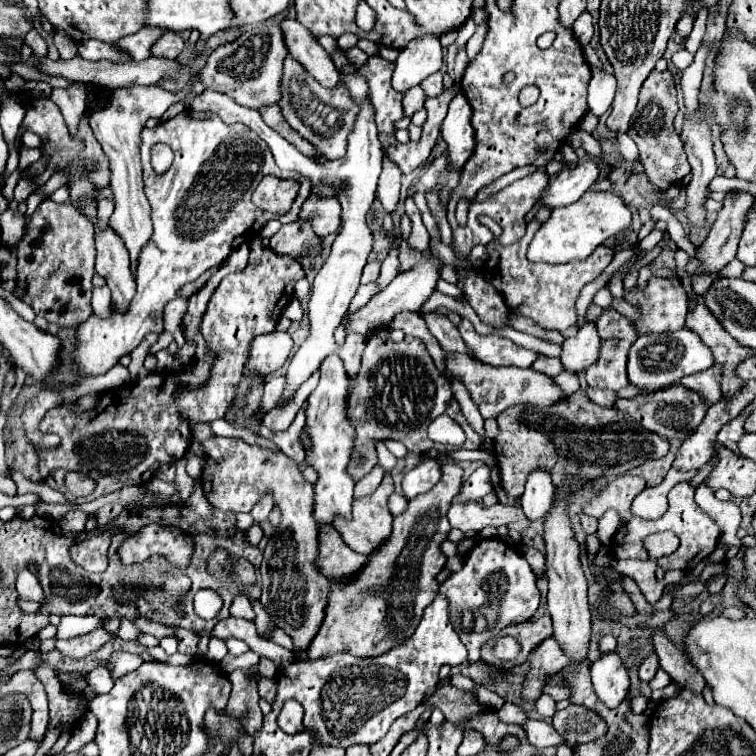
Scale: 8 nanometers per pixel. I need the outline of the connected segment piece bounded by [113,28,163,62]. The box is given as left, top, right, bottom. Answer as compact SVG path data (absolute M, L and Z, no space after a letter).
M141 28L139 32L125 36L123 40L113 42L115 48L123 48L123 52L131 52L133 60L145 60L151 54L151 46L153 42L163 34L163 30L159 28Z

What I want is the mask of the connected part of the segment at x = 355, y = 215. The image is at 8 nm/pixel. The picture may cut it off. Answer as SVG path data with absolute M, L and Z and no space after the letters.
M335 48L335 52L331 54L331 60L337 68L337 72L341 74L343 78L343 84L345 88L349 90L349 96L355 98L355 104L359 106L359 114L357 114L357 120L355 120L355 126L351 130L351 136L349 136L349 146L347 146L347 154L339 160L333 160L333 162L313 162L309 156L301 154L295 146L291 146L283 136L279 136L275 130L271 130L261 114L253 108L245 108L241 104L235 104L235 100L231 100L229 96L225 94L219 94L219 92L203 92L201 96L197 96L193 102L191 102L191 108L193 110L205 110L205 112L215 112L219 116L223 116L223 122L227 124L245 124L249 126L253 132L257 132L265 142L267 146L271 148L273 156L275 156L275 162L281 170L297 170L301 174L307 174L313 184L315 182L333 182L335 186L343 184L343 194L337 196L337 200L341 202L341 230L333 242L333 248L331 248L331 256L327 258L327 262L323 264L323 268L319 270L313 286L311 286L311 298L309 298L309 308L307 308L307 316L309 316L309 334L307 334L307 340L299 346L299 350L295 352L289 368L287 368L287 380L285 380L285 390L279 398L279 402L275 404L277 408L285 406L289 398L293 398L293 394L297 392L297 388L319 368L319 364L325 360L325 356L329 356L331 352L339 350L343 362L345 362L345 368L349 372L349 376L355 376L359 372L359 364L361 364L361 354L363 354L367 339L365 336L360 334L347 335L345 344L341 348L337 348L335 344L335 338L333 338L333 332L335 328L341 324L343 316L347 314L347 308L359 288L359 278L361 278L361 270L363 266L367 264L367 258L371 254L371 244L373 244L373 234L367 226L367 212L371 210L371 204L375 200L375 192L377 192L377 180L379 180L379 174L381 174L381 162L383 162L383 148L381 148L381 142L379 142L379 130L377 130L377 124L375 124L375 110L371 106L371 100L369 100L369 84L365 80L365 76L359 74L359 68L347 58L347 52L343 48Z

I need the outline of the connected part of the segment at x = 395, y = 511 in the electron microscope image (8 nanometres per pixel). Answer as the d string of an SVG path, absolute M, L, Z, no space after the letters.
M391 494L389 496L389 512L393 514L393 516L399 516L399 514L403 514L403 510L407 508L407 500L401 496L401 494Z

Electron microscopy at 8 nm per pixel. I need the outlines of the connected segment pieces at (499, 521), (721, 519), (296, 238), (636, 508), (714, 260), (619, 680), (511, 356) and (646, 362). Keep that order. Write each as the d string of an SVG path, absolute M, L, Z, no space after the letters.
M455 500L447 512L451 528L459 528L461 532L481 532L485 526L505 526L509 522L525 518L521 508L503 506L501 502L485 508L477 502L463 502Z
M707 484L697 488L697 504L717 522L721 528L721 542L727 546L741 546L735 536L739 528L739 506L735 502L719 502Z
M293 222L281 226L281 230L271 238L269 246L273 252L281 256L301 258L301 256L317 256L323 246L321 238L315 236L311 224Z
M671 468L665 480L659 486L645 488L631 506L631 512L639 518L661 518L667 512L667 495L668 492L681 481L690 481L695 474L695 470L681 472Z
M735 192L725 198L725 206L717 214L707 240L697 248L697 274L719 274L735 258L745 216L753 202L755 196L747 192Z
M615 652L603 654L591 666L591 680L597 698L607 708L617 708L629 696L629 676L623 666L623 660Z
M463 319L458 327L461 338L469 350L475 352L479 360L491 366L517 366L529 368L539 356L533 350L525 350L511 340L501 340L499 336L479 336L471 322Z
M687 328L669 334L653 334L653 336L639 336L629 350L627 356L627 378L629 384L639 388L643 394L659 392L673 384L679 384L683 376L703 372L713 366L711 350L699 340L699 336Z

